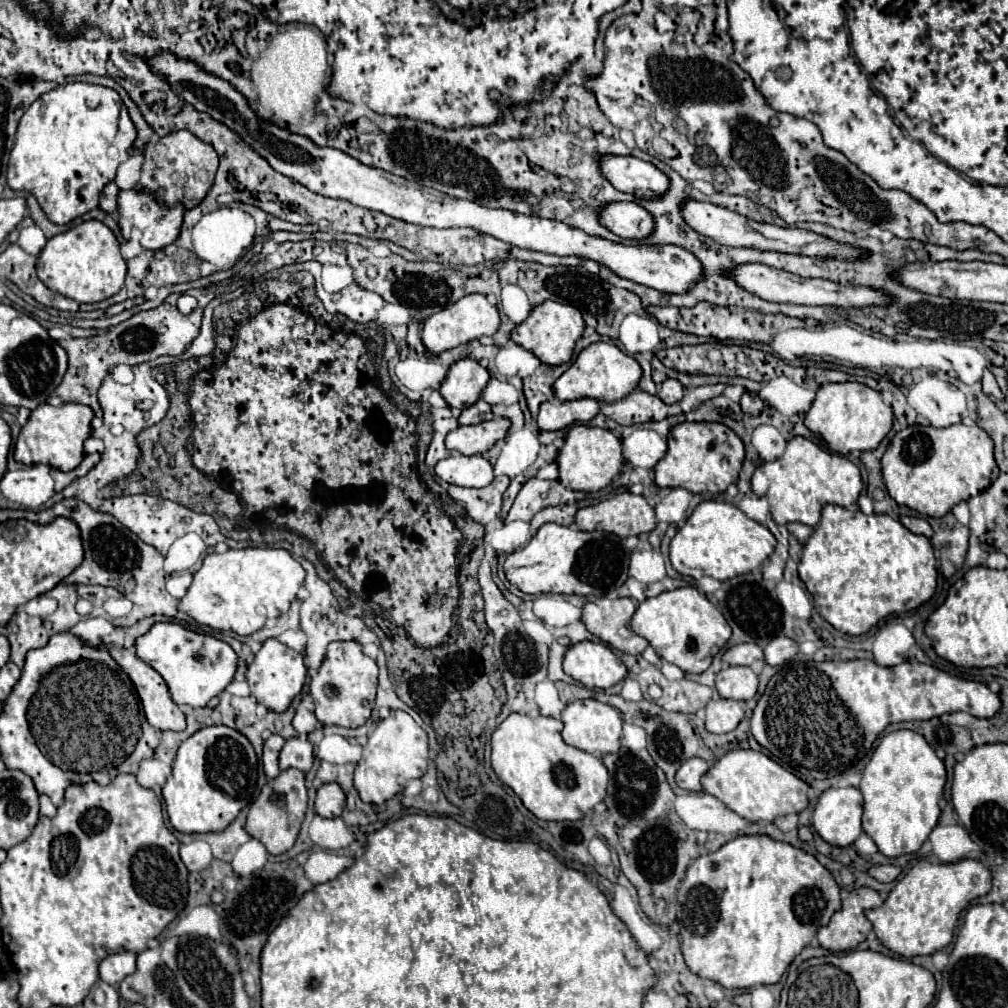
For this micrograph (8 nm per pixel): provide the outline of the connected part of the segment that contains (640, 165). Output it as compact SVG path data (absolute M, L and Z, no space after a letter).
M606 155L602 157L600 167L604 177L618 191L630 193L638 199L662 197L670 187L670 179L658 167L636 157Z

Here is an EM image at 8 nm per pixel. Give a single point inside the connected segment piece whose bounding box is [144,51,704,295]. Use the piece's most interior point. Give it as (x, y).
(669, 269)

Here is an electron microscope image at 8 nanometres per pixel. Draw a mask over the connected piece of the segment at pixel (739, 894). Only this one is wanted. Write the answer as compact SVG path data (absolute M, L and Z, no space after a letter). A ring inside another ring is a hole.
M766 835L736 837L718 851L698 857L686 871L676 903L682 955L692 973L716 981L726 989L748 989L762 983L772 985L780 981L792 959L810 945L818 927L824 927L838 909L840 889L830 871L814 855Z

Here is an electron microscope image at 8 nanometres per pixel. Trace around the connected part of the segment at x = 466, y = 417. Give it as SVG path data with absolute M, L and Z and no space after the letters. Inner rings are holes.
M478 399L474 405L470 405L468 409L462 411L462 415L458 417L460 425L478 425L482 421L490 421L492 419L492 411L490 405L482 399Z

